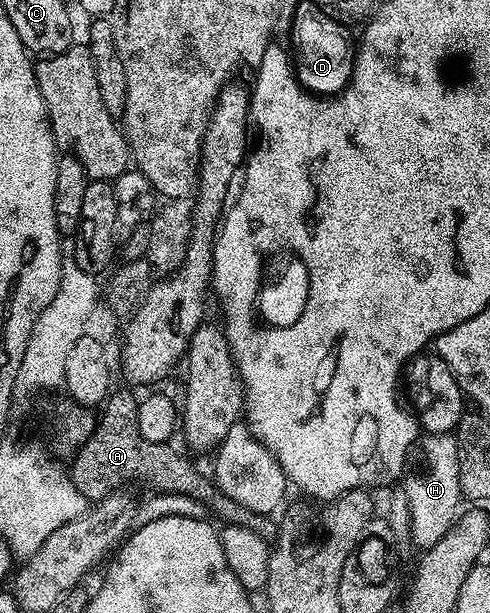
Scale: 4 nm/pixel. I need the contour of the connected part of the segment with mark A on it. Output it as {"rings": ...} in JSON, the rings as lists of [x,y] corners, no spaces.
{"rings":[[[117,393],[115,396],[103,401],[104,410],[99,413],[94,430],[88,440],[82,446],[78,447],[71,459],[72,468],[69,469],[69,477],[74,487],[80,491],[83,496],[90,502],[99,502],[106,498],[107,495],[117,493],[122,482],[142,482],[157,493],[180,494],[192,496],[194,500],[204,503],[211,512],[227,525],[238,525],[256,532],[260,538],[267,544],[273,543],[278,537],[279,523],[269,514],[252,512],[251,509],[244,507],[242,504],[232,500],[231,497],[224,496],[217,491],[217,486],[211,477],[205,476],[198,472],[195,466],[182,454],[180,454],[170,442],[150,441],[144,438],[137,427],[137,413],[139,412],[139,399],[128,394]]]}

